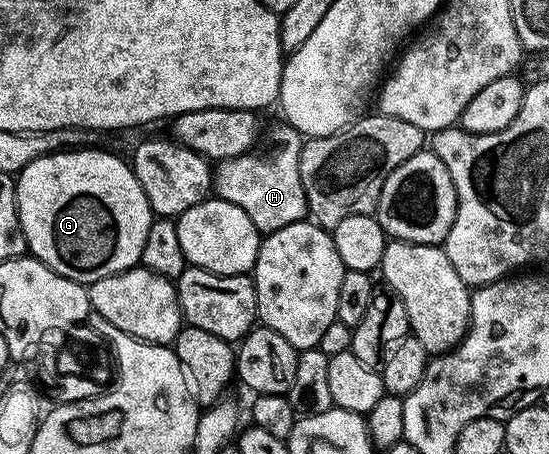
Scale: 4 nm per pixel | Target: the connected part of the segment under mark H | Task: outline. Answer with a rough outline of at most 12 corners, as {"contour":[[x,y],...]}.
{"contour":[[272,128],[212,171],[217,198],[259,233],[308,215],[304,139]]}

